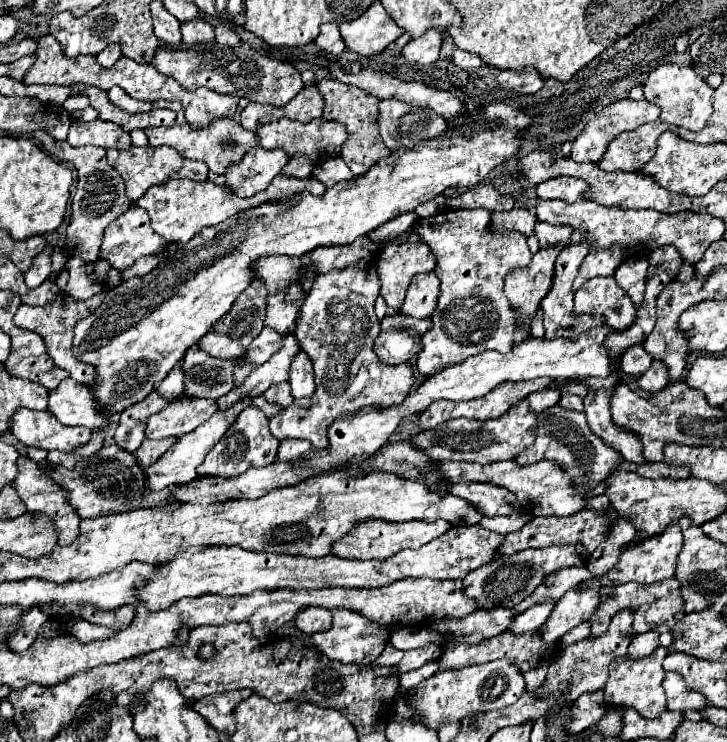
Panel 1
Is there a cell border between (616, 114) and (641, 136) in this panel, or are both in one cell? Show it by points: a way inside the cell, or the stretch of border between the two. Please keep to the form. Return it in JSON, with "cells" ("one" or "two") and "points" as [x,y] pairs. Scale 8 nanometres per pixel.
{"cells":"two","points":[[598,164],[606,154],[606,149],[608,149],[610,143],[617,139],[618,135],[642,126],[644,123],[657,121],[659,118]]}

